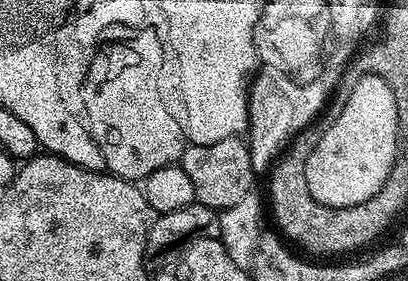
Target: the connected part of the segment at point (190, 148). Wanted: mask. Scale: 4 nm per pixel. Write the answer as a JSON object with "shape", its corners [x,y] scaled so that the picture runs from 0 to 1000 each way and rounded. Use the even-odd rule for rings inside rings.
{"shape":[[[571,484],[517,512],[458,509],[441,573],[451,619],[471,648],[483,722],[527,747],[578,733],[588,705],[615,694],[627,623],[618,598],[613,520],[600,495]]]}

